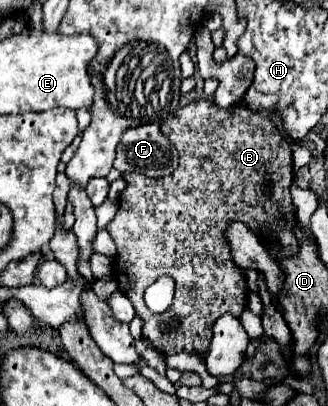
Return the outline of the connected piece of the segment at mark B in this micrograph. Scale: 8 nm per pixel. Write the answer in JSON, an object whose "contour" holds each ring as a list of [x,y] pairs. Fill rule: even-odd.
{"contour":[[[206,99],[192,101],[180,107],[178,111],[170,113],[160,123],[160,129],[162,135],[170,139],[170,143],[174,143],[174,147],[178,149],[180,155],[178,169],[170,177],[162,177],[162,179],[152,179],[138,173],[124,175],[128,187],[120,195],[120,209],[116,217],[106,227],[116,245],[112,271],[120,291],[132,301],[138,317],[144,323],[142,337],[148,339],[156,351],[160,351],[162,355],[172,355],[186,349],[204,355],[208,349],[214,321],[224,313],[232,313],[234,317],[240,317],[242,309],[246,307],[246,291],[248,291],[246,279],[240,267],[234,265],[228,241],[224,237],[228,223],[242,221],[259,238],[270,233],[270,237],[282,243],[282,255],[294,255],[294,251],[298,251],[298,241],[292,231],[294,205],[290,199],[290,183],[294,177],[292,151],[284,135],[268,117],[258,115],[248,107],[240,107],[234,113],[228,113],[226,109],[220,109]],[[266,177],[270,181],[270,193],[262,189]],[[282,215],[288,217],[288,225],[284,227],[280,225]],[[160,275],[170,275],[176,279],[176,295],[168,311],[156,315],[144,305],[142,293]],[[176,319],[178,319],[178,327],[168,329],[168,325]]]}

